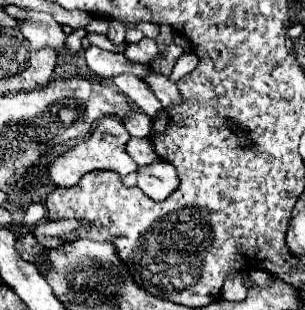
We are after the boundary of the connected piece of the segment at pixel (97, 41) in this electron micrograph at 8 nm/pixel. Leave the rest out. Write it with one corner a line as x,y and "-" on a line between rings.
88,34
86,38
90,40
90,44
100,46
100,48
104,48
104,50
112,50
112,52
124,52
124,48
128,46
128,44
122,44
120,48
116,48
116,44
112,44
106,34

